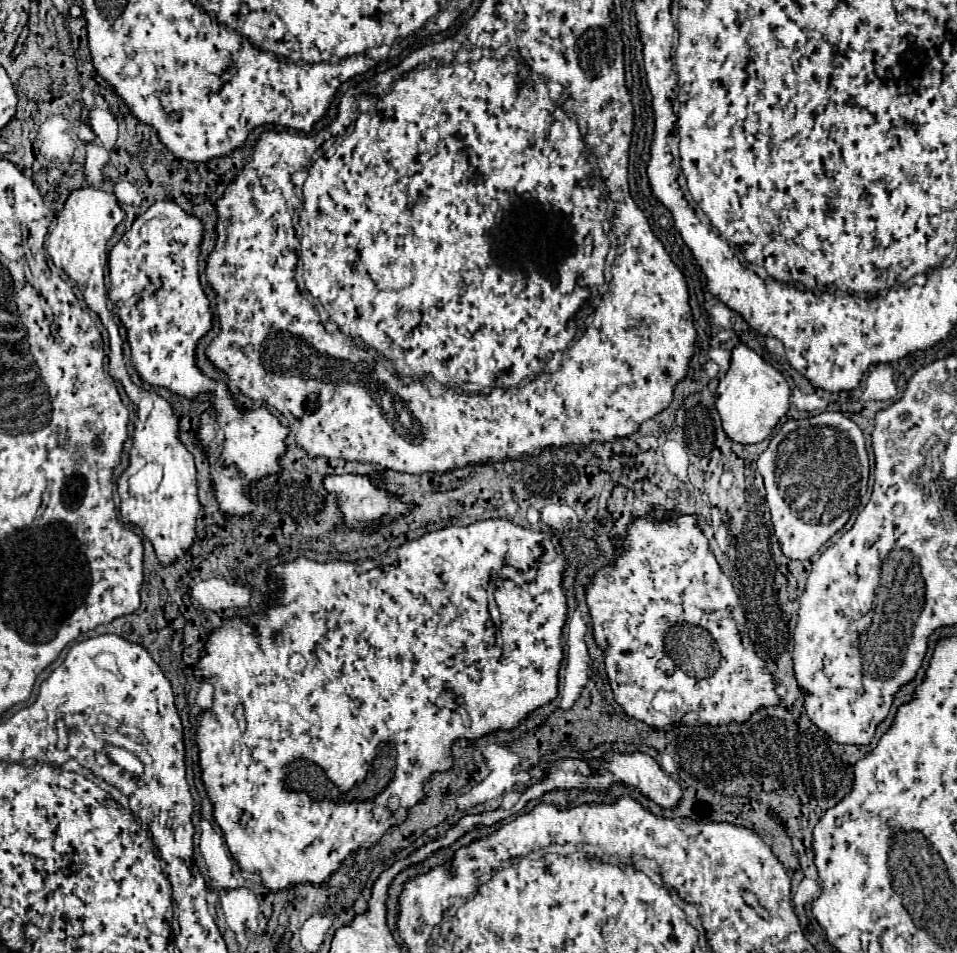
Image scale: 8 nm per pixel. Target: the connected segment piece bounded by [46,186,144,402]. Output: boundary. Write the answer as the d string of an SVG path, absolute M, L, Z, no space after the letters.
M82 186L78 190L72 190L64 208L62 208L62 212L56 218L56 228L48 236L48 248L46 250L48 250L50 258L54 260L56 268L64 270L70 276L70 280L76 282L78 290L84 296L86 306L100 316L100 320L102 320L102 324L104 324L104 328L108 330L108 336L110 336L110 366L108 366L108 372L118 382L122 382L130 400L138 402L142 398L144 390L140 386L136 386L128 376L124 356L122 356L122 338L120 338L118 326L114 322L114 316L108 310L108 296L106 296L106 286L104 286L104 266L106 266L106 260L108 260L106 244L108 244L110 236L114 234L116 226L124 220L124 216L126 214L116 202L114 194L110 194L102 188L94 188L94 186Z

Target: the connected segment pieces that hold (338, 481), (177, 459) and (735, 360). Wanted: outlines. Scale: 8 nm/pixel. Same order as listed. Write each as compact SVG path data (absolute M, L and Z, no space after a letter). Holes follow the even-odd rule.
M328 476L324 480L324 488L336 496L346 524L352 528L364 528L366 522L372 522L384 514L394 518L410 512L410 506L402 504L390 492L376 488L366 476Z
M158 410L158 428L156 418L148 420L152 428L144 428L138 440L138 434L134 434L134 446L130 450L130 466L120 474L118 478L118 494L120 494L120 516L124 522L136 524L144 536L154 544L156 556L162 564L172 564L178 560L194 542L194 522L200 510L197 487L197 470L194 468L194 456L186 450L186 446L180 442L178 424L180 420L168 410ZM158 460L164 466L164 478L156 492L142 496L132 494L128 488L128 476L134 474L144 462Z
M738 344L732 350L732 364L718 386L716 410L722 418L722 428L734 442L758 444L770 436L780 418L788 412L790 388L784 376L762 360L750 346Z

